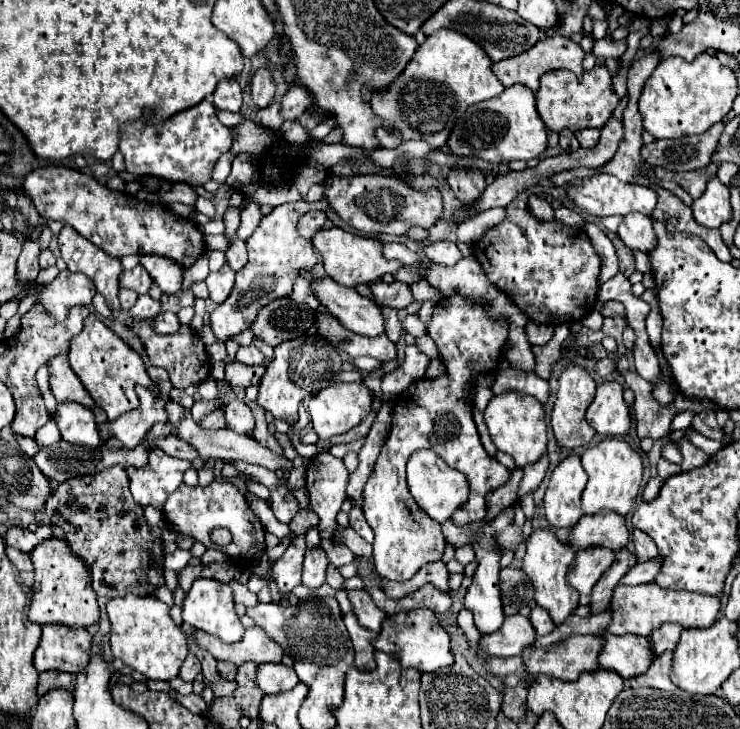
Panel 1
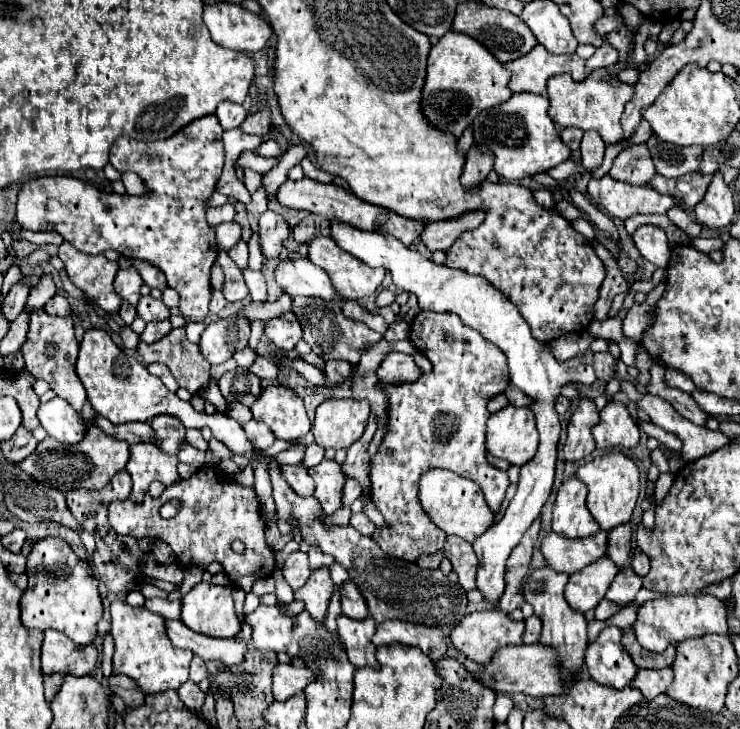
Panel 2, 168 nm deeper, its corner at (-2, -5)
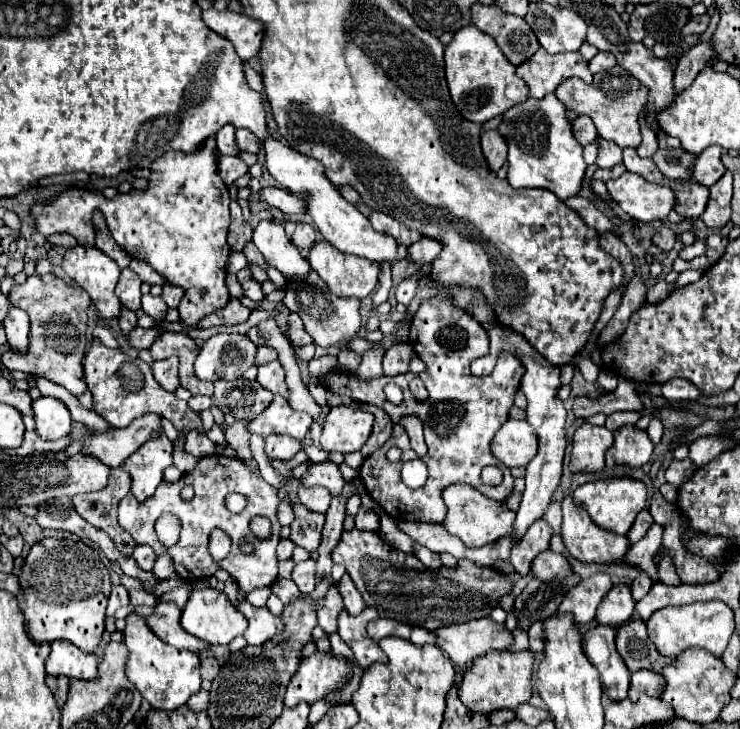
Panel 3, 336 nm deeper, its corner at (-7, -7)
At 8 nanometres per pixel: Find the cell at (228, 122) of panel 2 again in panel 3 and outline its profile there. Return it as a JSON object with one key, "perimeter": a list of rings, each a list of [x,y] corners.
{"perimeter":[[[223,126],[221,132],[217,132],[215,136],[215,142],[217,142],[217,150],[221,154],[227,154],[227,156],[237,156],[239,150],[237,150],[237,144],[235,144],[235,128],[233,126]]]}

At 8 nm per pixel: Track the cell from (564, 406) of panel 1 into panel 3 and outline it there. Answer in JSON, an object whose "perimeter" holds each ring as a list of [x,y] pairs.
{"perimeter":[[[596,426],[597,432],[575,432],[573,456],[569,470],[575,472],[601,472],[605,466],[605,452],[613,446],[613,432],[605,426]]]}

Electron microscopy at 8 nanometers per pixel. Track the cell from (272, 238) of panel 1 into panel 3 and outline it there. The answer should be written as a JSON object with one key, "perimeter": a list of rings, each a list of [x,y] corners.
{"perimeter":[[[215,334],[211,336],[195,360],[195,376],[199,380],[237,380],[253,366],[257,346],[245,334]]]}

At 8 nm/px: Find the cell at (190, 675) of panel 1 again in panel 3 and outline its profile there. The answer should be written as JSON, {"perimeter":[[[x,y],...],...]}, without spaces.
{"perimeter":[[[205,658],[201,662],[201,678],[203,680],[213,680],[219,674],[219,664],[215,658]]]}

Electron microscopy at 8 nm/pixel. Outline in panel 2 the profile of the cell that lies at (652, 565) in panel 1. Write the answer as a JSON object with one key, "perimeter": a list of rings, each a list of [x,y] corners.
{"perimeter":[[[626,566],[616,574],[614,582],[610,584],[606,592],[606,598],[616,604],[628,604],[634,600],[640,588],[642,588],[642,578],[630,566]]]}

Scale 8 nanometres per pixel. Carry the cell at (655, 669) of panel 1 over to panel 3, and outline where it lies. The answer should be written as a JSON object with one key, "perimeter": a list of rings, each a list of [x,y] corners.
{"perimeter":[[[633,672],[631,674],[631,686],[629,686],[629,698],[633,702],[637,702],[637,698],[641,694],[647,694],[647,696],[655,696],[659,698],[665,690],[665,680],[661,674],[657,672]]]}

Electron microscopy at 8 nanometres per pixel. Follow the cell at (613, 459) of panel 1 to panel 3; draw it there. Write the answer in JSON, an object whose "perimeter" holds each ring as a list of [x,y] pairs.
{"perimeter":[[[609,478],[599,482],[587,482],[573,492],[573,502],[577,508],[583,508],[591,516],[591,520],[603,530],[627,534],[631,524],[635,522],[635,516],[645,508],[647,488],[643,482],[631,478]]]}

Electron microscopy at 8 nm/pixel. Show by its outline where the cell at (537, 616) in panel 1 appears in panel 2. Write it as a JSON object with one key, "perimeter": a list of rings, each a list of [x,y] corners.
{"perimeter":[[[530,616],[526,620],[526,634],[524,634],[524,644],[536,644],[540,640],[540,618]]]}

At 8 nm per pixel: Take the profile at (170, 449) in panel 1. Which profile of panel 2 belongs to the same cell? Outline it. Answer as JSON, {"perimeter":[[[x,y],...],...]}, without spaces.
{"perimeter":[[[96,416],[94,420],[96,426],[100,426],[102,430],[106,430],[110,436],[118,436],[120,440],[124,438],[126,442],[130,444],[136,444],[136,442],[150,442],[150,444],[156,444],[156,432],[152,430],[152,426],[148,422],[134,422],[134,424],[126,424],[126,426],[114,426],[110,424],[108,420],[104,420],[102,416]]]}

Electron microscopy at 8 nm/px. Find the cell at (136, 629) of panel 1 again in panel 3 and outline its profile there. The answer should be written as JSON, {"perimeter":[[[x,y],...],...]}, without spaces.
{"perimeter":[[[131,614],[125,626],[125,646],[129,648],[129,660],[125,666],[127,678],[139,688],[141,696],[155,710],[175,710],[201,690],[199,676],[199,658],[193,652],[179,652],[177,648],[159,640],[151,628],[147,628],[145,618]]]}

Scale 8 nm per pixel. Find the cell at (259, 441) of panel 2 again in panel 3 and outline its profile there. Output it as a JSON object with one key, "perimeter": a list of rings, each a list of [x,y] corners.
{"perimeter":[[[273,434],[273,436],[265,438],[265,452],[273,460],[291,460],[301,448],[303,448],[301,442],[289,438],[289,436]]]}

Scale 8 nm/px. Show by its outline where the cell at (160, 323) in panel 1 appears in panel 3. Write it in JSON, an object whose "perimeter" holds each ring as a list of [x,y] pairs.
{"perimeter":[[[135,326],[133,332],[127,334],[127,340],[129,340],[129,346],[131,348],[137,348],[137,350],[145,350],[153,344],[153,340],[157,338],[157,330],[153,328],[141,328],[141,326]]]}

